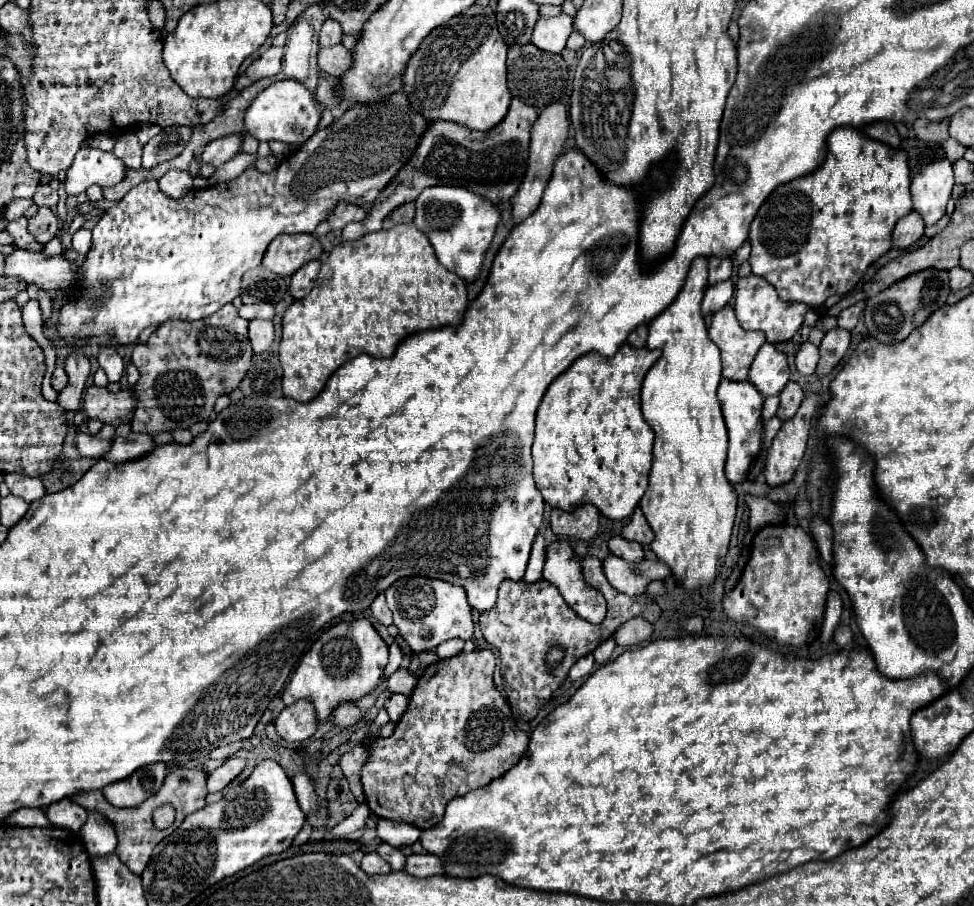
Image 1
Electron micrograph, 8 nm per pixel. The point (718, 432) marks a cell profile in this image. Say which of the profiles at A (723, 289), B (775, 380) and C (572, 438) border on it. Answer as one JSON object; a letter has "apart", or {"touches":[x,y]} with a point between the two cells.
{"A":{"touches":[701,303]},"B":"apart","C":{"touches":[645,419]}}

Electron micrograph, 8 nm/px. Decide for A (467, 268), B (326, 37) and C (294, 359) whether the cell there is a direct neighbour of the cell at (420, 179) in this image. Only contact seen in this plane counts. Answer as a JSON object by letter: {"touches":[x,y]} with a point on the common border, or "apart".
{"A":{"touches":[459,186]},"B":"apart","C":{"touches":[360,236]}}

